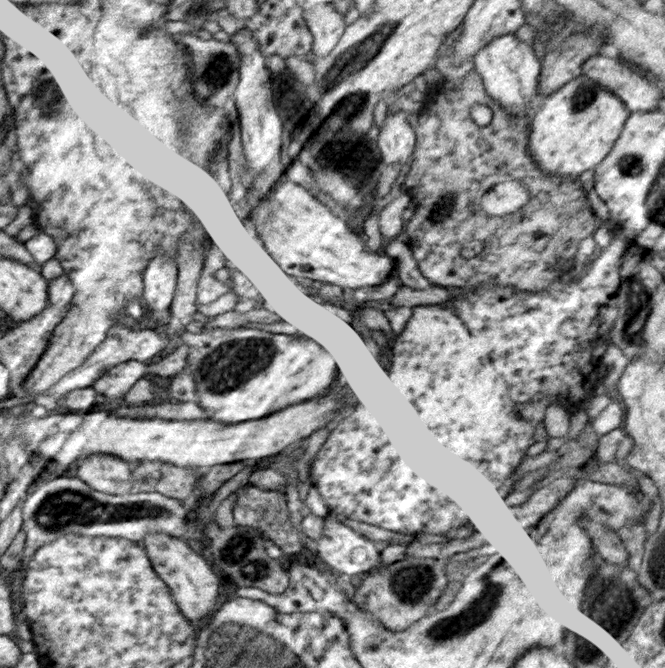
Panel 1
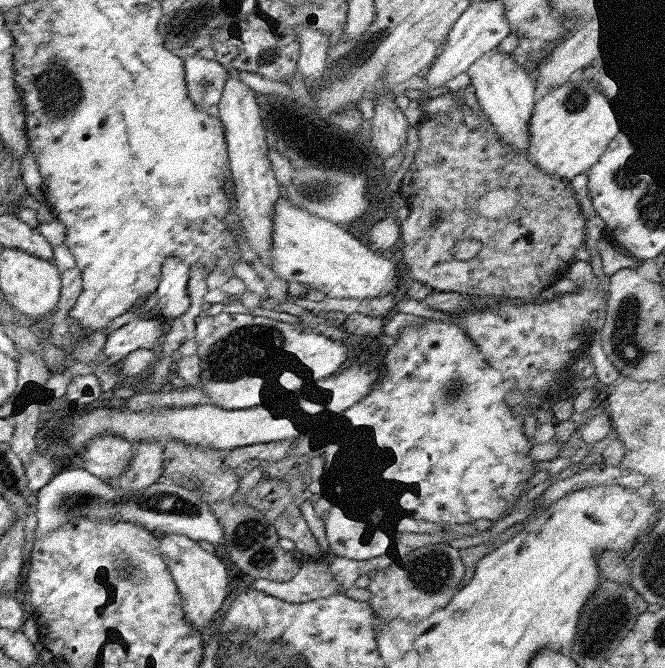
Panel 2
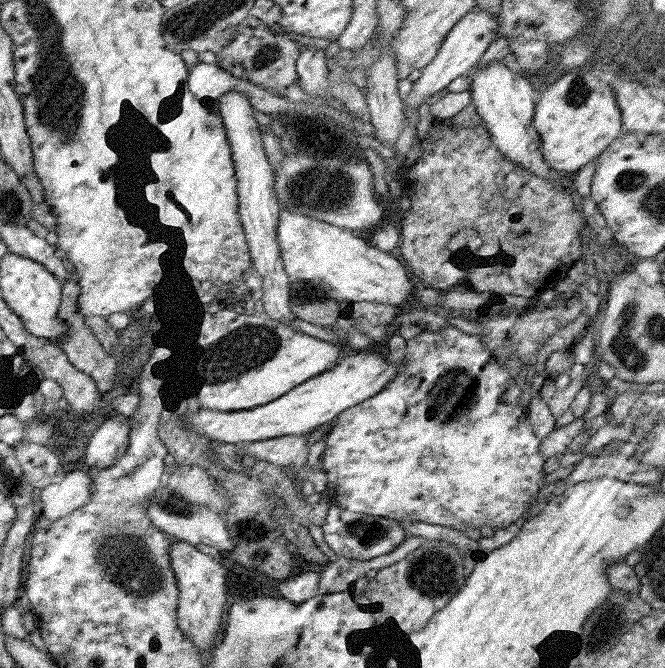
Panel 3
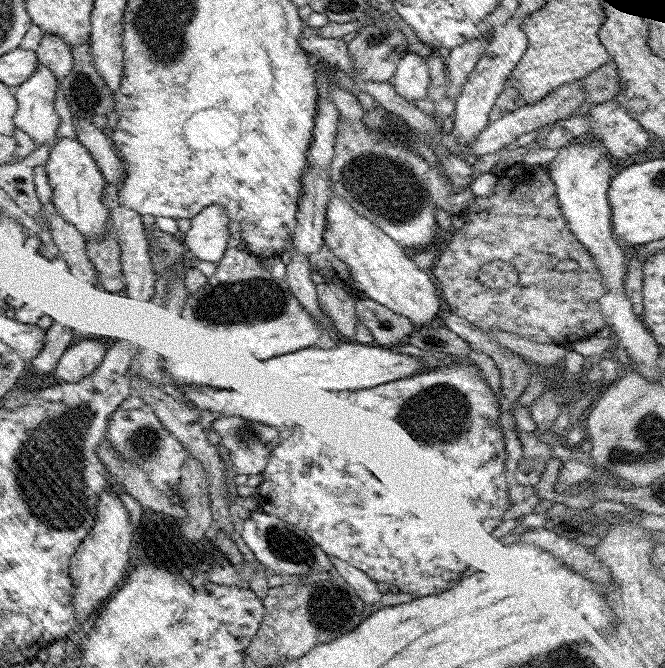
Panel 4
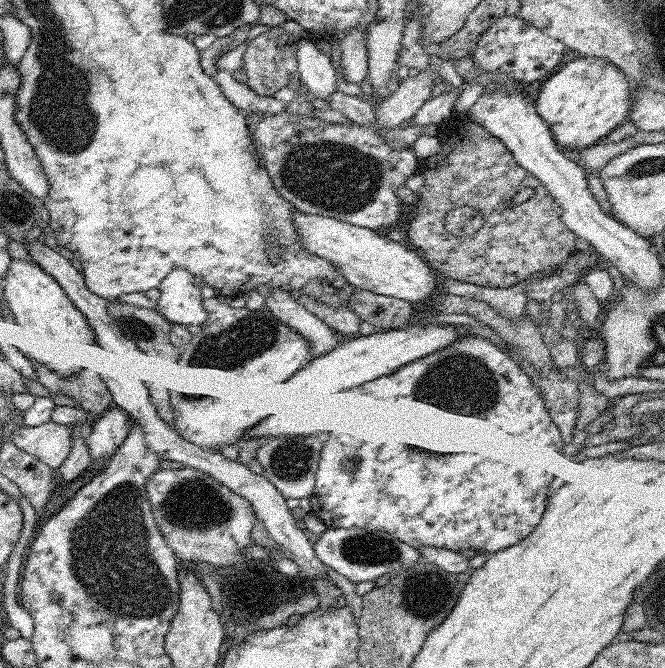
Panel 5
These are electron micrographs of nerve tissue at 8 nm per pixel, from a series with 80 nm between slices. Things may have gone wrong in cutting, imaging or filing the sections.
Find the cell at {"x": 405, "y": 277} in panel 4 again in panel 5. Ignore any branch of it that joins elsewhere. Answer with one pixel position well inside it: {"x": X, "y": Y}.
{"x": 368, "y": 261}

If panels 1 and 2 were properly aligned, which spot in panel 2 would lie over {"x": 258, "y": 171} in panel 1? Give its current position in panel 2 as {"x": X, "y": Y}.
{"x": 247, "y": 182}

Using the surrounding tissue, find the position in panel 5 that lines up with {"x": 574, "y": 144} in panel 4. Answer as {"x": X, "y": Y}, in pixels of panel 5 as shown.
{"x": 488, "y": 78}

